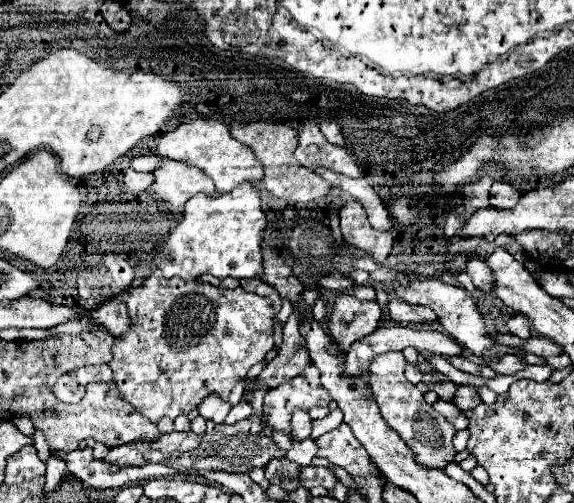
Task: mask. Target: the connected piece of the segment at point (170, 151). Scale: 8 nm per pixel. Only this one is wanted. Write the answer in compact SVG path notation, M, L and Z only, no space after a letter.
M215 119L187 121L183 125L179 125L175 131L161 135L156 154L173 159L173 161L183 161L183 163L199 167L213 179L219 193L229 193L239 183L245 183L245 181L249 181L249 183L263 181L263 167L257 161L255 153L249 147L241 145L237 139L233 139L229 127Z

